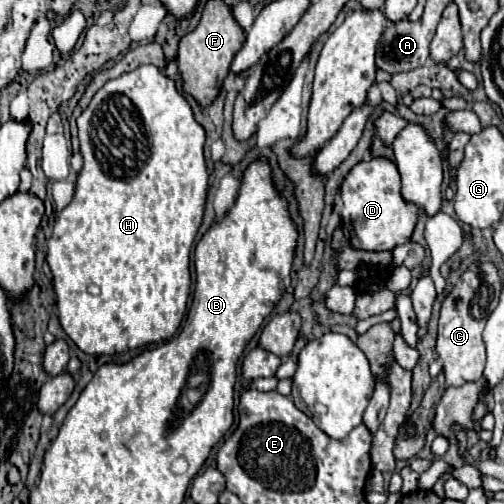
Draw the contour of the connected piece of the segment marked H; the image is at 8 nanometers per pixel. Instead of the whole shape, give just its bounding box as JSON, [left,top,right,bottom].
[46,65,208,355]

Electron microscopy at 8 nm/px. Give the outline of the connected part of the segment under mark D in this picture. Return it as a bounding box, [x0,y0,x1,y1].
[342,157,418,251]

